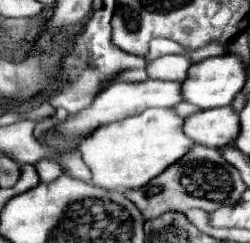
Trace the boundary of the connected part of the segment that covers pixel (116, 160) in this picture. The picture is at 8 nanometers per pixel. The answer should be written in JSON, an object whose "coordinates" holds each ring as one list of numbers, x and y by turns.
{"coordinates":[[149,108,143,114,97,128,91,138,79,144,79,152,91,168,93,184,107,190,145,186,195,146,195,142,183,134,183,120,185,118,177,116,173,108]]}

